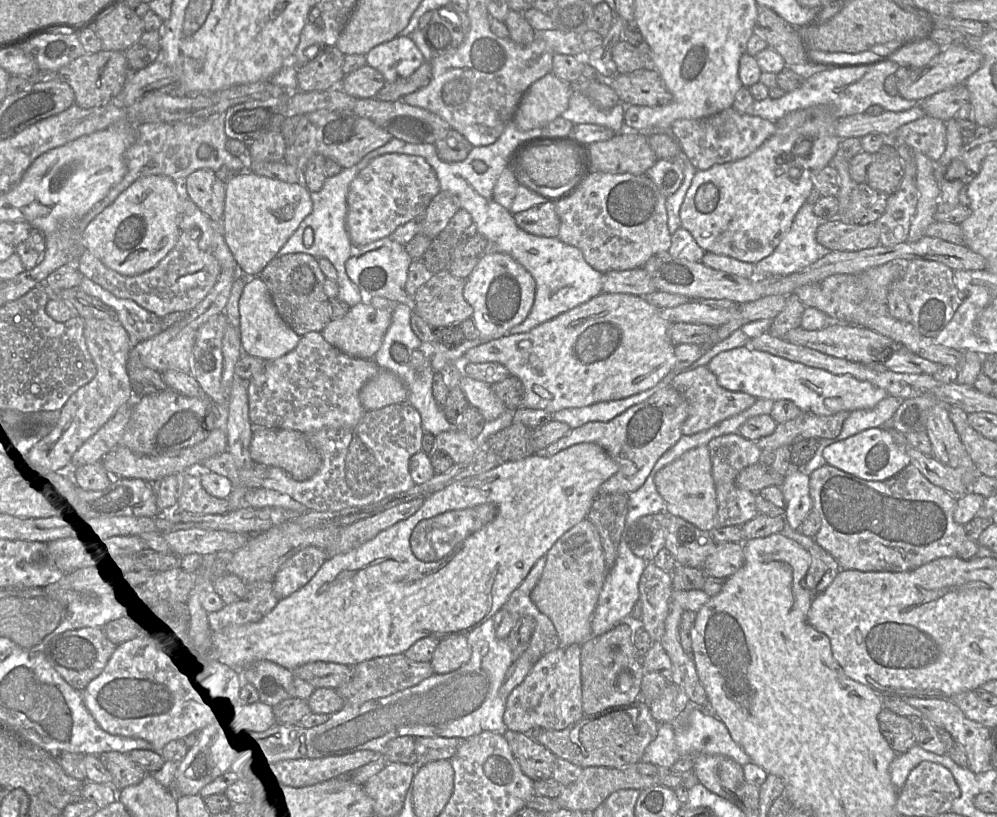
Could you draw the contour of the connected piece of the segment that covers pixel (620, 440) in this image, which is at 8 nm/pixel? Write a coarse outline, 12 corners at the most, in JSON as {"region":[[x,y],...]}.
{"region":[[665,387],[610,421],[570,430],[618,464],[598,496],[635,492],[683,435],[685,398]]}

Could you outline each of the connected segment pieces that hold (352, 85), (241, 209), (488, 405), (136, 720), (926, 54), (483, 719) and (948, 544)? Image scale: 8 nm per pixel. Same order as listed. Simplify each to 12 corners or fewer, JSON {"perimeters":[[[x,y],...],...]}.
{"perimeters":[[[368,64],[339,86],[357,98],[375,98],[386,81]],[[226,183],[223,235],[259,276],[312,210],[304,184]],[[462,376],[458,387],[486,422],[506,407],[489,383]],[[116,646],[83,700],[159,753],[214,719],[189,665]],[[919,39],[893,52],[889,60],[900,67],[926,66],[942,48]],[[491,618],[460,668],[311,728],[251,730],[264,763],[503,735],[513,662]],[[910,463],[809,475],[815,542],[843,570],[974,558],[958,499]]]}

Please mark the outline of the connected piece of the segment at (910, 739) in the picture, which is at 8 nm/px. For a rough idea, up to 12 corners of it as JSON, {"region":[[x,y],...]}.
{"region":[[883,708],[882,735],[897,753],[917,745],[910,719]]}

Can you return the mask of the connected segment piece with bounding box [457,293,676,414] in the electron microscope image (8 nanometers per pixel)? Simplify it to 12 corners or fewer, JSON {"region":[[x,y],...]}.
{"region":[[601,293],[472,347],[519,408],[624,399],[670,376],[662,309]]}

